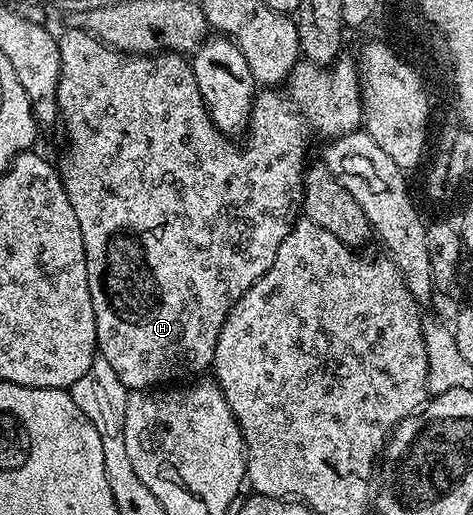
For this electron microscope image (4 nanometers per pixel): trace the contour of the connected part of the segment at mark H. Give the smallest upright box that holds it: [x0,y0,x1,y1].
[56,28,364,391]

